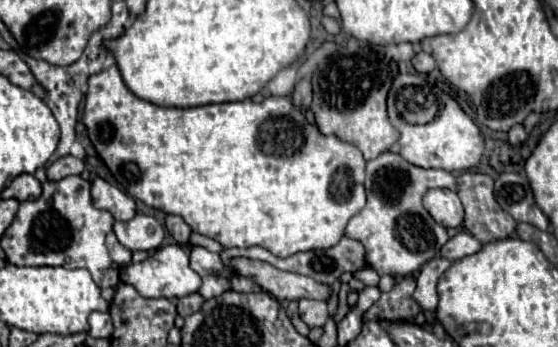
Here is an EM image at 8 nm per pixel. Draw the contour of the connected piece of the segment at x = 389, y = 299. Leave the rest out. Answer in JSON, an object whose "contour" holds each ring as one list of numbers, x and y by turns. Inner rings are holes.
{"contour":[[403,277,389,293,383,293,381,299,367,311,367,319,413,319,421,313,419,303,413,299,415,279]]}

